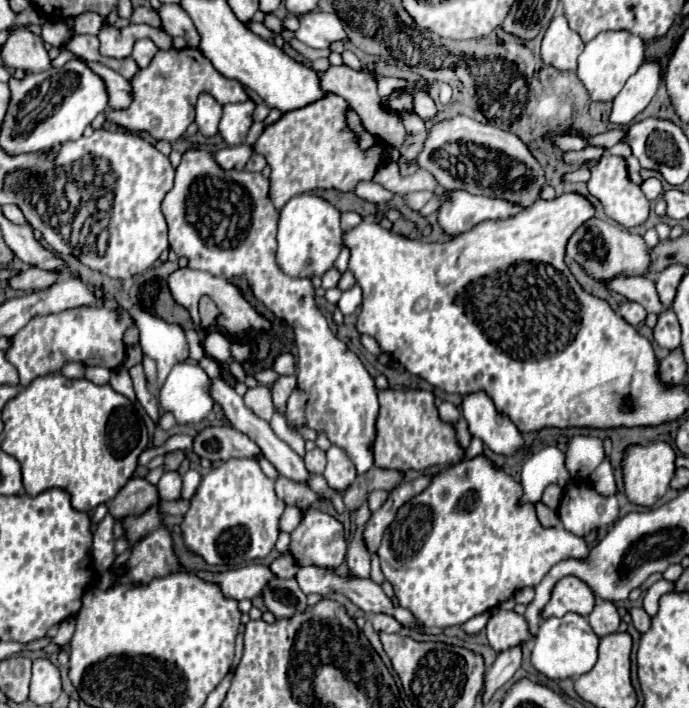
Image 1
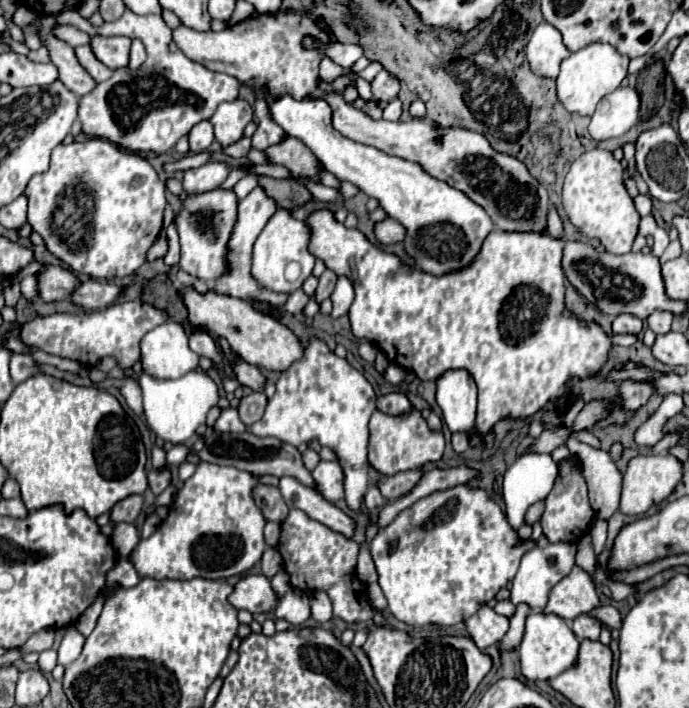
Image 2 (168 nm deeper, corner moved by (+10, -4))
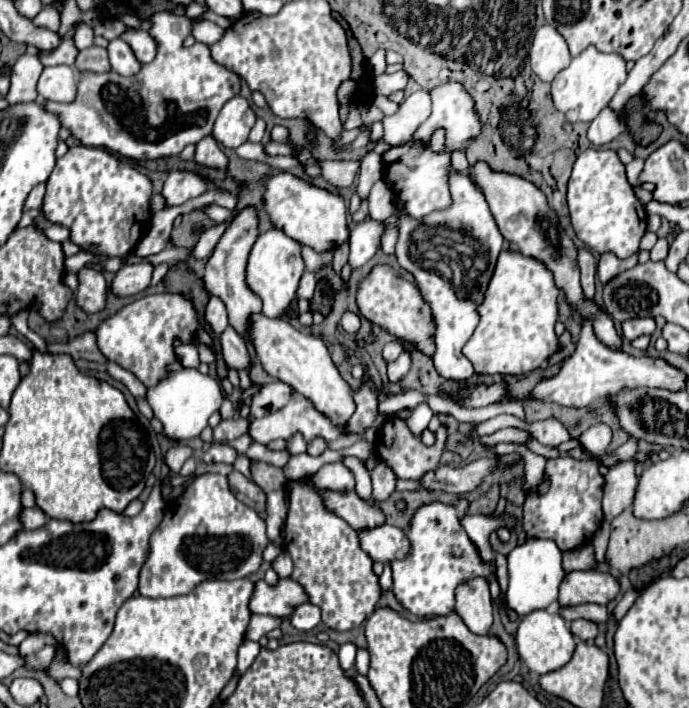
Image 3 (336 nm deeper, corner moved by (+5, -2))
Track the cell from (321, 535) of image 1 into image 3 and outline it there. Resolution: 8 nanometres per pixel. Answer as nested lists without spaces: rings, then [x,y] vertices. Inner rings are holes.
[[[331,462],[323,464],[309,480],[289,480],[287,488],[289,514],[285,526],[285,550],[293,560],[291,578],[311,594],[311,604],[321,608],[321,620],[327,628],[337,632],[353,630],[375,610],[381,596],[379,576],[373,572],[373,562],[367,558],[367,552],[361,550],[357,532],[343,518],[327,510],[319,492],[353,491],[355,477],[341,462]]]

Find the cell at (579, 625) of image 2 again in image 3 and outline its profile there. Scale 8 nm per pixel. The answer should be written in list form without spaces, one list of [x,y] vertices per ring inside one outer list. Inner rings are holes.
[[[573,620],[571,622],[571,632],[575,638],[579,640],[585,640],[585,642],[591,642],[595,640],[597,636],[597,624],[595,622],[589,622],[589,620]]]

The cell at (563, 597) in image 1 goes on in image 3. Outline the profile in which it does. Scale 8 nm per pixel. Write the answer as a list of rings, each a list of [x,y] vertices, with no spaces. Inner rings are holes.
[[[583,570],[571,572],[565,576],[559,588],[559,604],[561,606],[577,606],[585,602],[609,604],[619,594],[619,582],[609,572]]]

